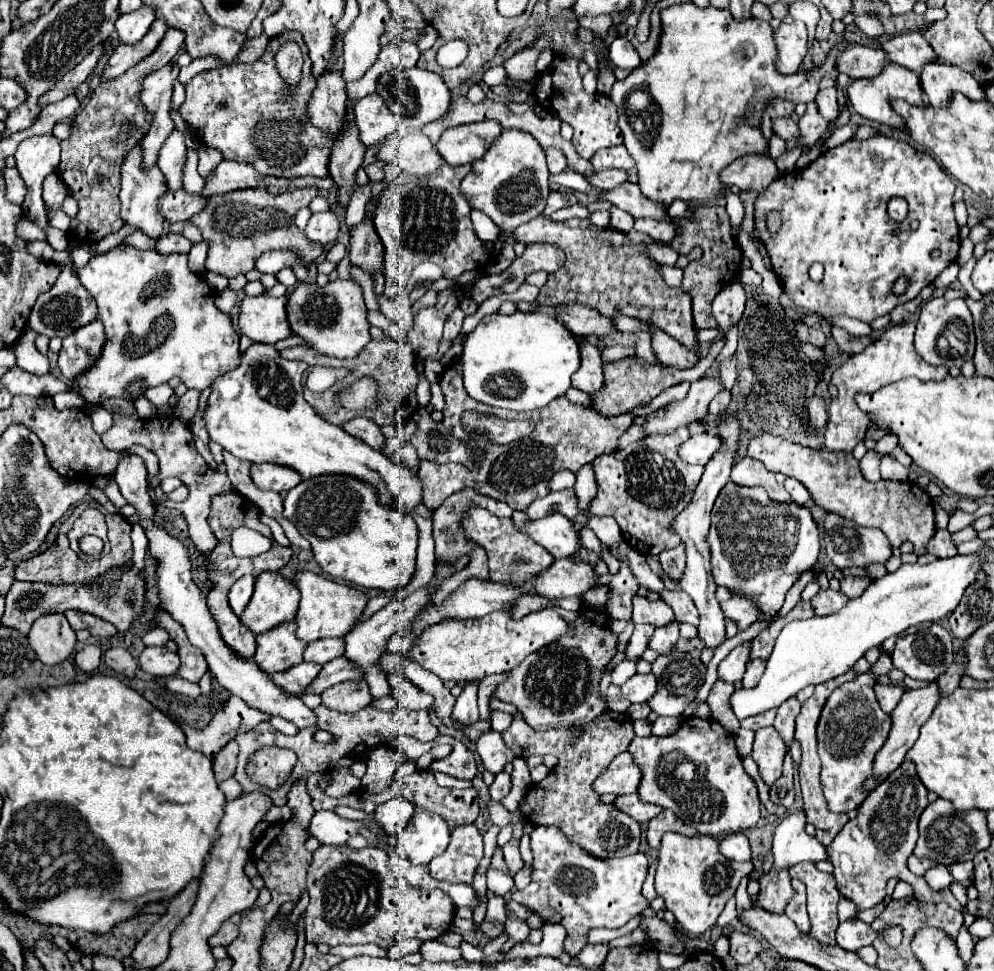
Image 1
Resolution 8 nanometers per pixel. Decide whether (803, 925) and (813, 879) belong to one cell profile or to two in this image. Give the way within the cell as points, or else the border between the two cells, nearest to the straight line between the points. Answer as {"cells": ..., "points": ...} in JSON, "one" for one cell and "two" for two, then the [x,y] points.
{"cells":"two","points":[[792,879],[799,879],[807,886],[807,912],[811,920],[811,931],[809,933]]}

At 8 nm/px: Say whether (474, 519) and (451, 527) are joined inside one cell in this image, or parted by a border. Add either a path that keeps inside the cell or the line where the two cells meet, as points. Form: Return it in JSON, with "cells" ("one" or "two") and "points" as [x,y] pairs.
{"cells":"two","points":[[473,541],[466,537],[466,530],[462,525],[462,519],[466,511],[469,511],[470,507],[483,507],[493,514]]}

